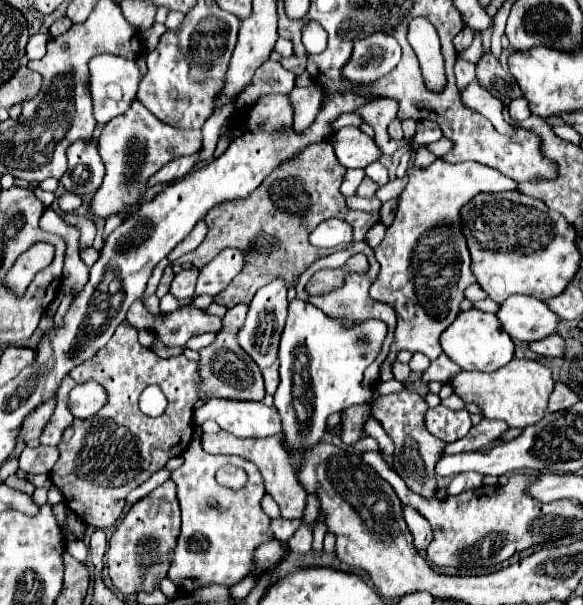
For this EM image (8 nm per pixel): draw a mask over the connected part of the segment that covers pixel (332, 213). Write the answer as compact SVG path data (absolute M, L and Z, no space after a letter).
M331 141L307 147L307 151L299 155L299 159L291 159L291 163L277 167L261 183L261 187L255 189L255 195L251 195L251 199L243 199L241 203L227 203L227 207L215 207L215 211L209 211L207 237L195 251L187 253L183 261L193 263L195 267L203 267L227 247L243 251L243 271L225 291L215 297L215 303L223 303L227 307L233 307L237 303L249 303L257 289L279 277L287 283L287 289L295 287L301 273L305 273L311 263L327 255L327 251L317 249L309 243L311 231L321 221L339 217L351 223L355 231L355 241L363 241L367 229L379 221L379 213L351 213L347 209L345 199L339 193L343 175L345 167L339 165L339 161L335 159Z

